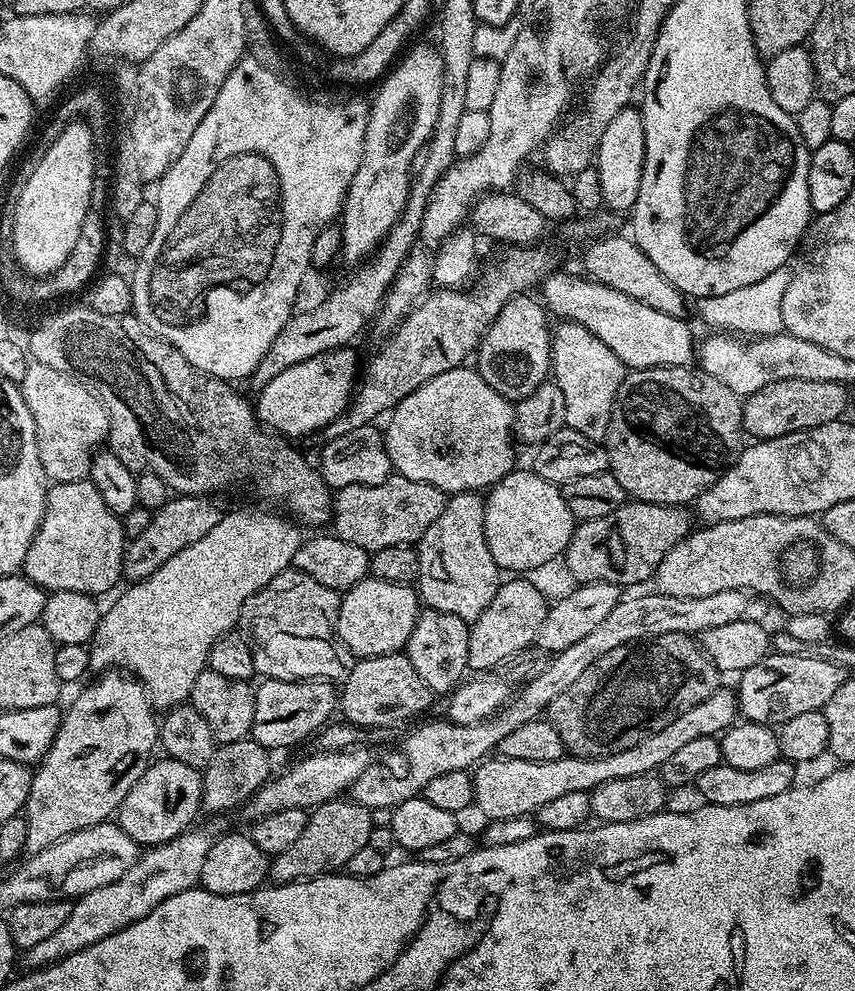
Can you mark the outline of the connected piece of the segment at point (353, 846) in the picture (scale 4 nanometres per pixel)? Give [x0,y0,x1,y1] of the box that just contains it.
[271,798,374,884]

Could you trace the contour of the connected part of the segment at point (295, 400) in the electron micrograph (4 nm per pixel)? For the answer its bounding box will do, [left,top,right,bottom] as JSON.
[254,346,358,438]

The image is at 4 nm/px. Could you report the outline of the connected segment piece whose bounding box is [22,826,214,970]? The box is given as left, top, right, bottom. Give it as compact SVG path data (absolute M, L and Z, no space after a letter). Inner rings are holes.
M196 826L165 844L149 847L120 880L110 882L110 886L98 886L98 890L90 890L90 894L79 897L72 904L70 918L66 918L55 934L50 934L46 942L26 949L22 956L23 967L28 970L44 968L78 950L86 950L86 946L94 946L94 942L102 942L102 938L146 918L146 914L150 914L154 906L162 906L166 898L197 887L213 839L213 833Z

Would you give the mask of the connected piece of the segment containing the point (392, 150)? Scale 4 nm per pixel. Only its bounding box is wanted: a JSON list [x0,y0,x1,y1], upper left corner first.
[338,47,444,266]

